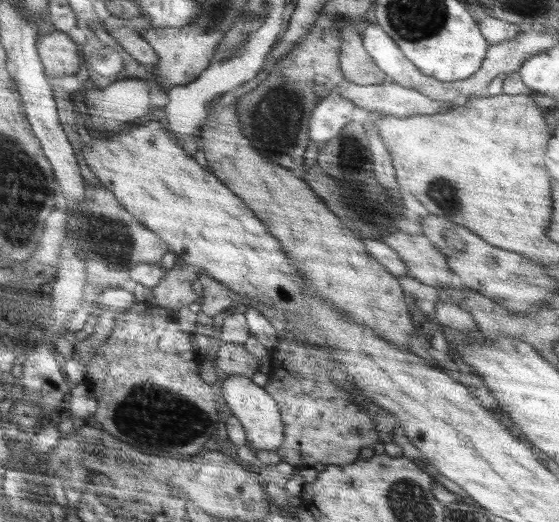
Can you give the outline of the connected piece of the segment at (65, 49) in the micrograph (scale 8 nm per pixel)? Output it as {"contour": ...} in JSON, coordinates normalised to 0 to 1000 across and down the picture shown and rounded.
{"contour":[[[95,57],[70,71],[64,96],[75,117],[81,144],[89,149],[131,144],[141,132],[138,86],[118,61]]]}

